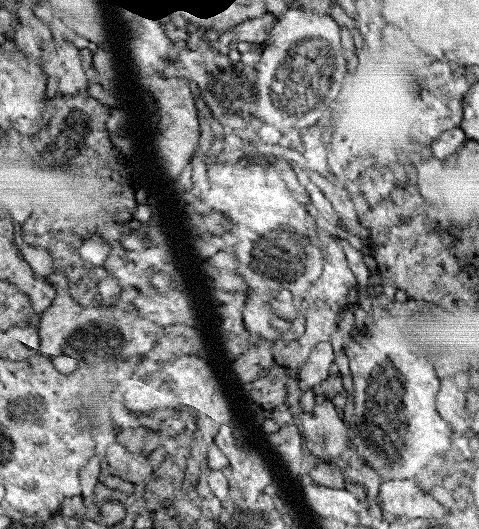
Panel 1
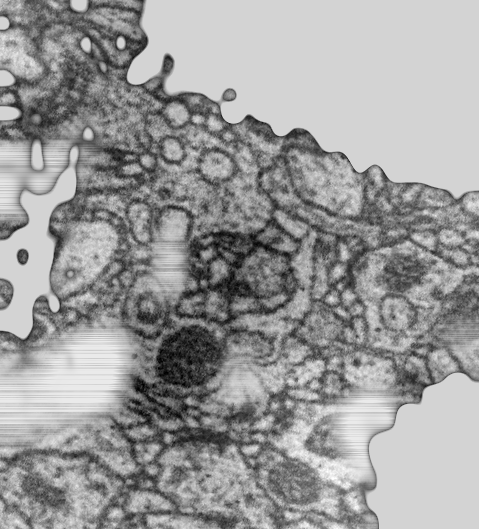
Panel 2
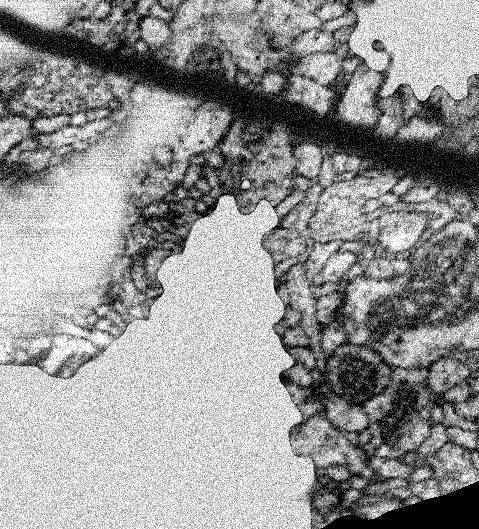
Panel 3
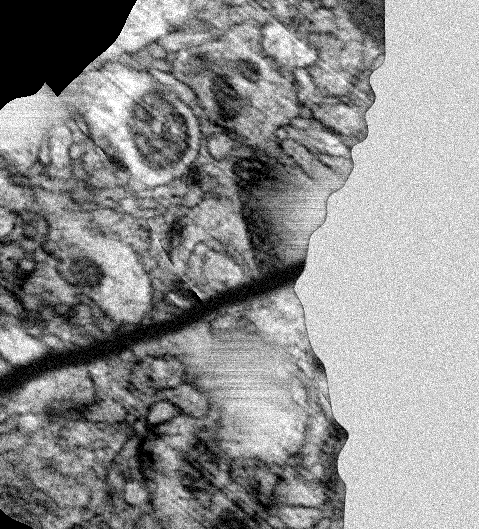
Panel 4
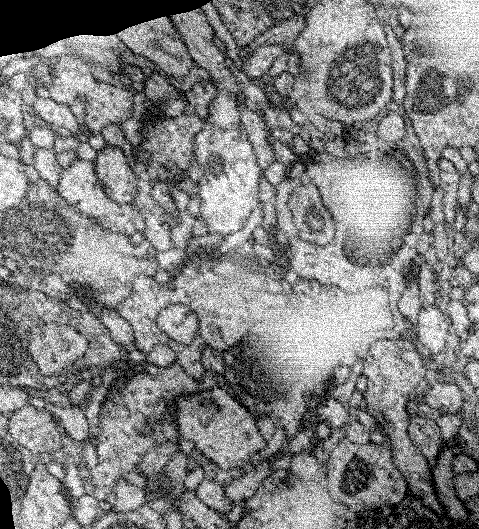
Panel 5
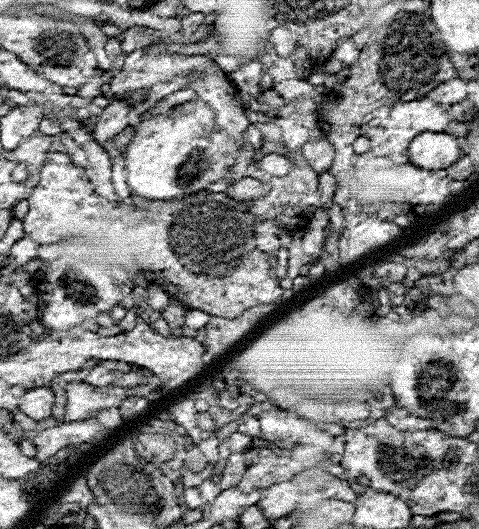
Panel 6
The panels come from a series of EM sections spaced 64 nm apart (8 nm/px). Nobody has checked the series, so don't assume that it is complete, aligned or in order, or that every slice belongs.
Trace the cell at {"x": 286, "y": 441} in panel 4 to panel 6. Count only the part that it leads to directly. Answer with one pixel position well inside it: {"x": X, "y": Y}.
{"x": 183, "y": 151}

